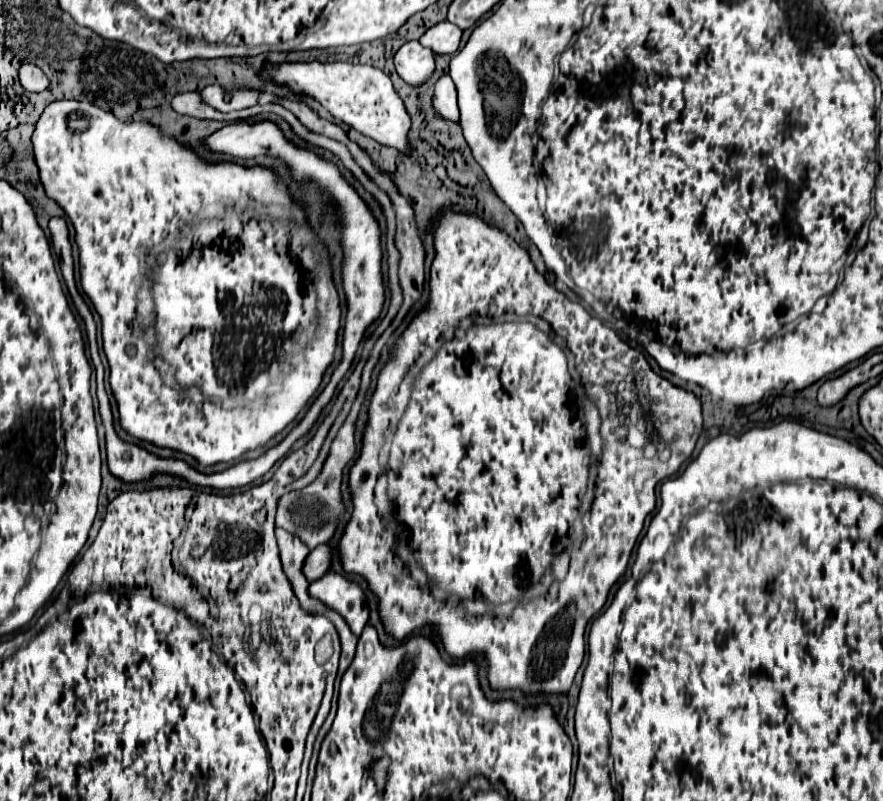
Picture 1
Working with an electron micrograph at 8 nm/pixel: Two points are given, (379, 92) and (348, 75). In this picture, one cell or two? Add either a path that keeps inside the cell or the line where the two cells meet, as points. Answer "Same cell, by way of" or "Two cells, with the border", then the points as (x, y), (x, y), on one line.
Same cell, by way of (359, 93)

